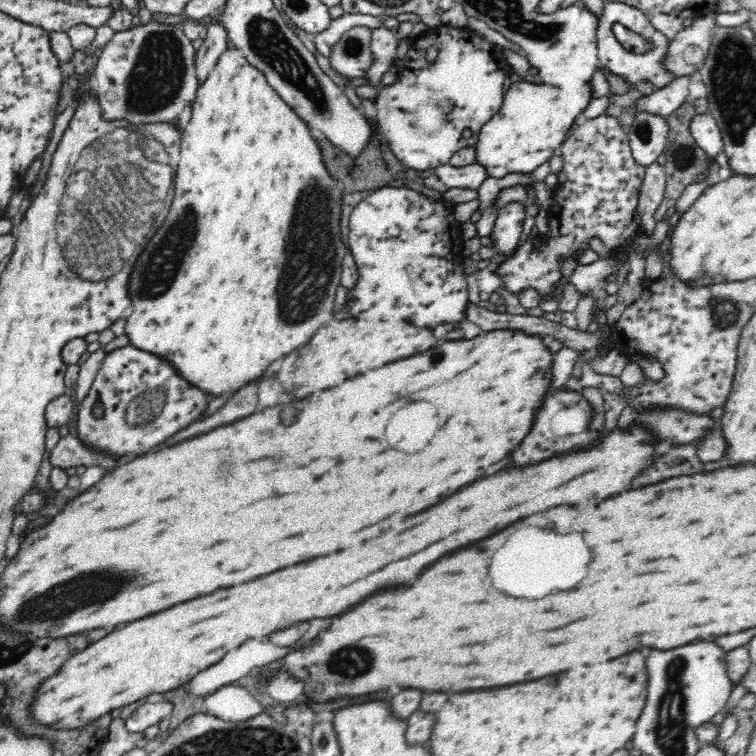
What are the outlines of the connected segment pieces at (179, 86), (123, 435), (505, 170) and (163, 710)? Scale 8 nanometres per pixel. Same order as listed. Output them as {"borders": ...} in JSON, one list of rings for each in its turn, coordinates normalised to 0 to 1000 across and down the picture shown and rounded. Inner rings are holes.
{"borders":[[[[206,32],[175,34],[168,41],[152,42],[147,54],[134,63],[132,74],[123,91],[123,119],[138,159],[164,159],[175,165],[225,164],[235,151],[254,138],[263,118],[258,97],[257,61],[238,34]]],[[[169,455],[144,467],[138,467],[132,489],[126,497],[114,524],[102,534],[101,579],[119,595],[149,603],[159,614],[206,595],[235,574],[249,562],[257,560],[278,530],[266,516],[243,503],[221,479],[205,468],[183,463]],[[132,540],[132,550],[124,542]]],[[[696,106],[676,111],[668,122],[661,146],[638,165],[632,185],[628,188],[628,216],[636,217],[646,235],[667,235],[672,230],[704,230],[714,217],[726,214],[730,201],[741,194],[754,175],[754,164],[766,156],[780,130],[779,111],[746,111],[743,116],[720,111],[717,106],[710,110]]],[[[210,923],[197,925],[193,930],[185,931],[177,942],[165,952],[165,963],[176,971],[188,970],[196,960],[204,960],[208,955],[224,948],[229,934]]]]}

